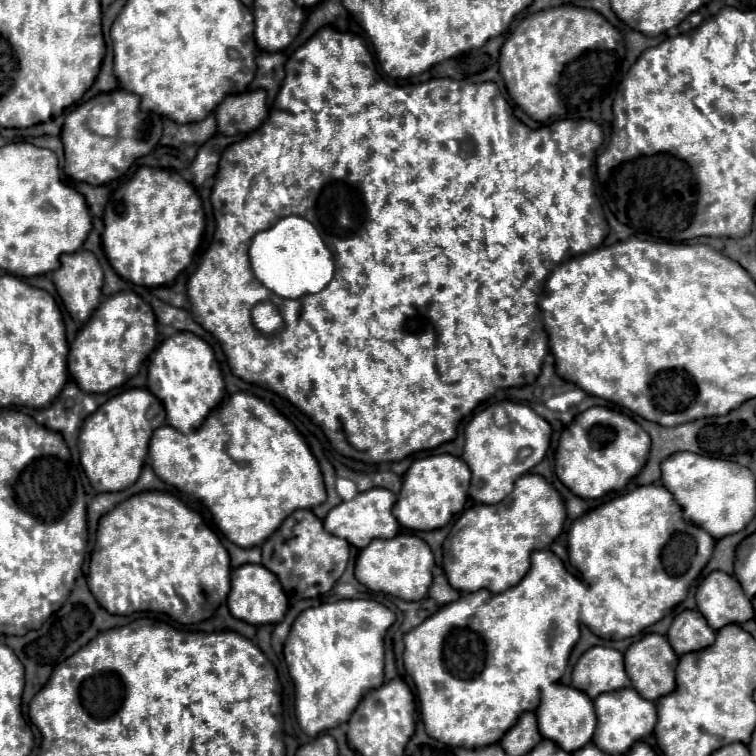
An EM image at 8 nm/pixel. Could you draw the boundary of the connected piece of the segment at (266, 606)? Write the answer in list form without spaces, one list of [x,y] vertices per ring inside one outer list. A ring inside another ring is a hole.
[[[243,564],[231,572],[231,592],[227,598],[229,610],[235,618],[247,624],[277,624],[285,618],[287,612],[287,596],[273,572],[269,572],[261,564]]]

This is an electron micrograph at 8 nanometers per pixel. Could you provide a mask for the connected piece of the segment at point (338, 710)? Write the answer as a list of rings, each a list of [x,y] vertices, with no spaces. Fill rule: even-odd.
[[[337,600],[325,602],[317,608],[309,608],[297,616],[285,642],[285,662],[295,682],[295,710],[301,730],[307,736],[317,736],[329,728],[349,720],[349,714],[357,708],[357,702],[377,686],[383,686],[383,638],[389,626],[395,622],[395,614],[375,600]]]

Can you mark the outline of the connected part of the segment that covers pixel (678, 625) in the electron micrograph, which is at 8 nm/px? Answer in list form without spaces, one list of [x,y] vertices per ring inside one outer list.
[[[683,610],[679,616],[675,616],[667,632],[667,640],[673,650],[683,656],[687,652],[697,652],[711,646],[715,642],[715,632],[699,610]]]

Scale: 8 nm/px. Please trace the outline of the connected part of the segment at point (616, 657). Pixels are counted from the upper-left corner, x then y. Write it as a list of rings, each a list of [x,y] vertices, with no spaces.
[[[605,646],[589,648],[575,664],[571,678],[573,686],[589,694],[589,698],[597,698],[603,692],[631,686],[623,666],[623,654]]]

